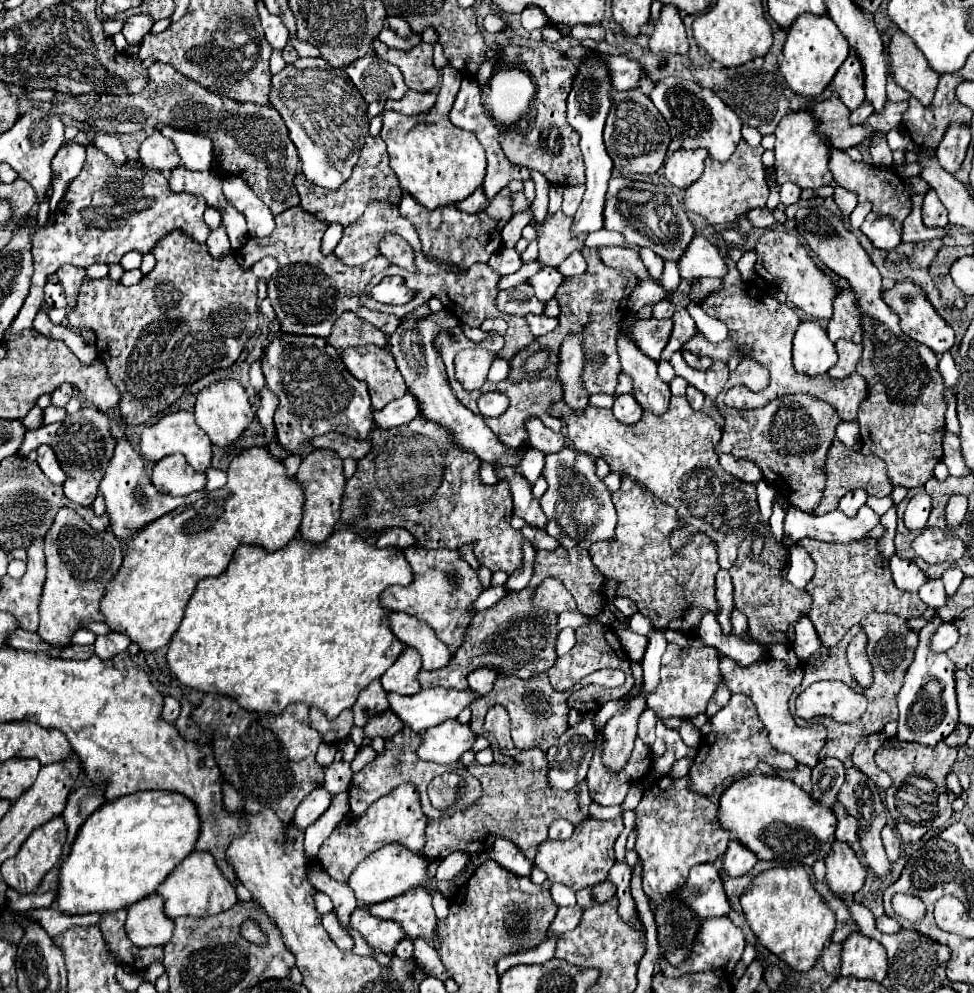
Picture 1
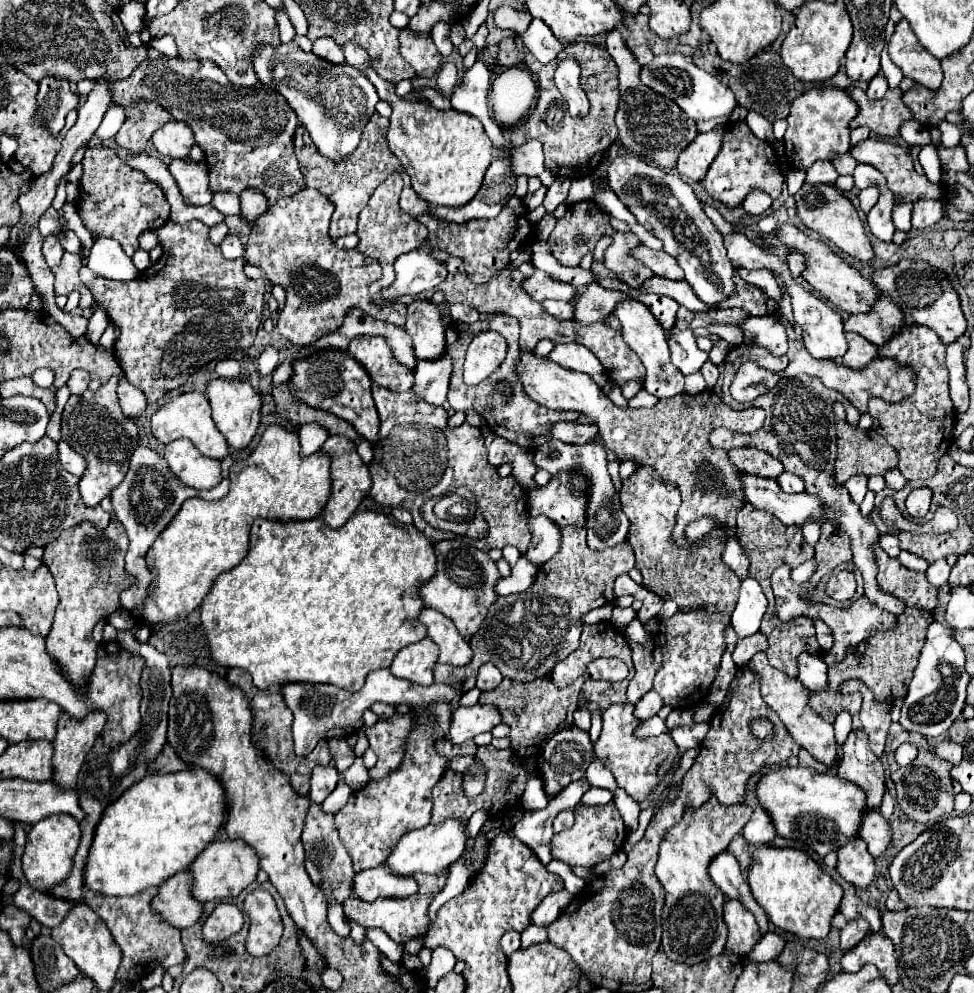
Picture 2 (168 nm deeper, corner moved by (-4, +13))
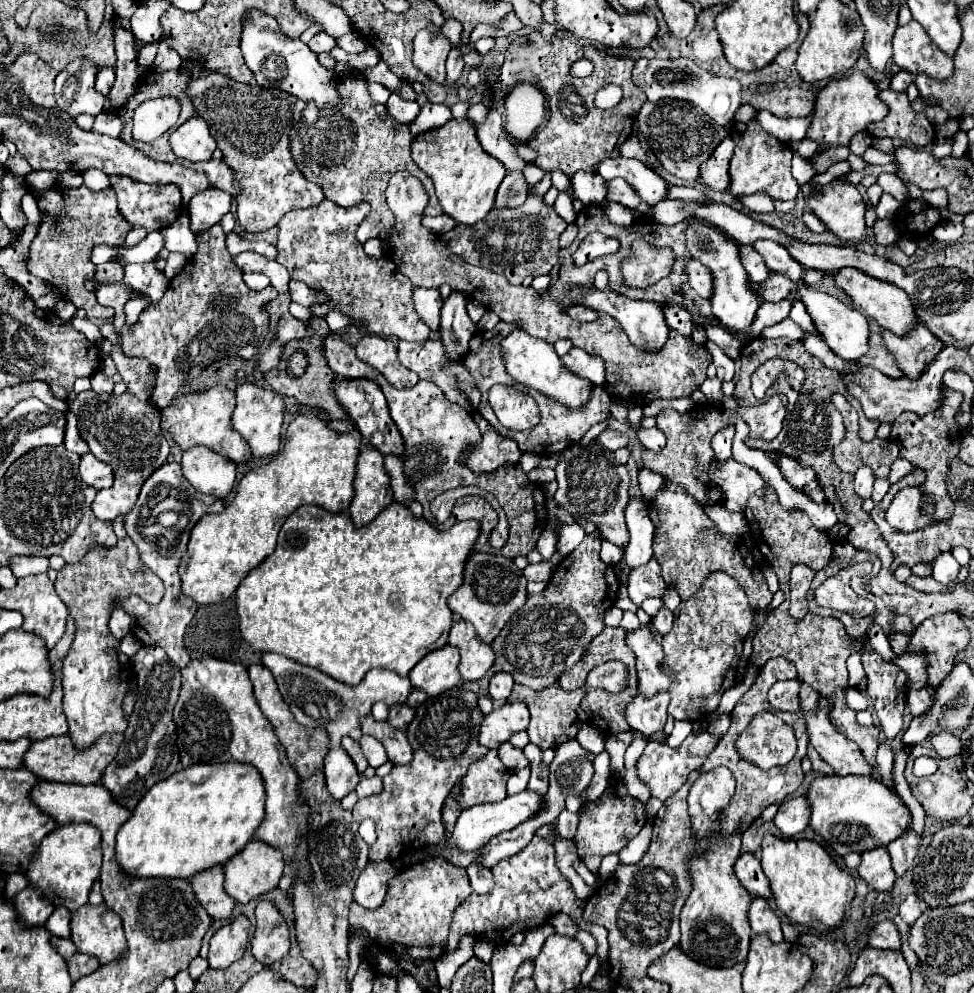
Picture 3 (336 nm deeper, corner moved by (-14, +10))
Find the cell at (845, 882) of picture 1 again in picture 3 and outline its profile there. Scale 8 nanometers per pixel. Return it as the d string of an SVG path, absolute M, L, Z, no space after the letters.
M875 848L861 854L859 876L879 892L889 892L895 884L895 872L891 868L891 856L887 848Z

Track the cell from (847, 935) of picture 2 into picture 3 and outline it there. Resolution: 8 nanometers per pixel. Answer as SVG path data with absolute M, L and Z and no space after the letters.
M891 920L879 922L871 934L869 934L869 946L873 948L889 948L889 950L901 950L901 936L897 926Z

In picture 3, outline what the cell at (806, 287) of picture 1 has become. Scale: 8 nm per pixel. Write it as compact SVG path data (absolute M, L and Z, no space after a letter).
M841 268L833 278L835 278L835 284L853 298L855 308L871 316L873 320L877 320L877 324L883 330L889 330L897 336L907 336L919 324L919 318L915 316L915 306L911 304L911 298L907 296L907 292L903 292L901 288L883 280L875 280L855 268Z

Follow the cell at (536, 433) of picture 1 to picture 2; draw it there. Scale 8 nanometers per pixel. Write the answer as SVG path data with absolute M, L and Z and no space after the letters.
M557 421L557 425L551 425L551 435L563 443L587 443L593 441L597 435L597 427L595 425L587 425L587 423L577 423L577 421Z

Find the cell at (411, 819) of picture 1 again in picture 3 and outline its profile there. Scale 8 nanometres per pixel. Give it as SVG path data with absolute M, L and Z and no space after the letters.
M453 686L439 696L431 696L417 706L415 720L407 728L409 744L413 746L413 760L393 770L383 778L385 790L377 796L361 798L353 816L357 822L373 818L377 824L377 842L371 846L369 860L397 860L399 856L439 844L445 836L441 822L441 808L451 794L457 780L467 774L467 768L487 754L477 740L483 712L477 704L477 694Z

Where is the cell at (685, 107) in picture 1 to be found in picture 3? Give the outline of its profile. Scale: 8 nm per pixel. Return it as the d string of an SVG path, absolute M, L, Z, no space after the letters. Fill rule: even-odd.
M641 58L635 62L635 68L633 68L633 84L641 88L651 102L657 102L663 98L677 98L677 100L693 102L703 112L707 112L719 126L727 130L733 126L733 114L741 104L741 84L737 80L715 76L699 68L689 58L677 58L677 60L675 58L669 58L669 60ZM671 62L685 64L685 66L671 66Z

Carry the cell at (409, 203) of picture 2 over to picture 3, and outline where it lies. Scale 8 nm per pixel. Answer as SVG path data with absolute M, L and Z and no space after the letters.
M349 72L337 78L337 88L343 100L335 106L317 108L307 102L301 112L299 122L291 128L289 148L297 168L309 182L315 182L323 188L327 200L339 206L353 206L363 200L371 204L371 214L357 228L357 240L365 244L371 238L387 240L387 232L391 232L391 224L395 224L395 216L385 204L385 188L389 178L399 170L409 170L413 176L421 180L429 194L429 204L425 208L427 216L439 216L443 210L439 208L433 182L417 168L411 160L411 134L407 124L399 124L383 104L375 104L367 92L367 80L361 72Z

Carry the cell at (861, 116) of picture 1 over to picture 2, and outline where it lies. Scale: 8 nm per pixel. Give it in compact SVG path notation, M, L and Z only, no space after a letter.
M877 75L877 77L873 77L873 79L871 79L871 83L869 83L867 97L869 97L869 99L881 99L881 97L885 95L885 91L887 91L887 89L889 89L887 79L885 79L883 75Z

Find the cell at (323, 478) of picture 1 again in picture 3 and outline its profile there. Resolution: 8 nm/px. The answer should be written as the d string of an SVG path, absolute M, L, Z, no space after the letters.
M371 446L361 448L355 476L355 498L349 508L355 526L373 522L383 508L393 502L391 478L383 466L383 460L385 456L379 450Z

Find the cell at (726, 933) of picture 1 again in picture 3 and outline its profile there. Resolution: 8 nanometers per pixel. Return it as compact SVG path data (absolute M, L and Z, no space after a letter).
M755 898L751 908L749 908L749 924L753 934L769 934L773 942L783 942L783 932L781 932L781 920L779 916L771 910L767 900Z

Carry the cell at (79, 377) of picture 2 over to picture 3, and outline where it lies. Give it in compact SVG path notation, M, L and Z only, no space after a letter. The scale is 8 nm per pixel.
M97 372L97 374L91 376L91 386L93 386L93 390L99 392L99 394L101 394L101 392L111 394L111 392L113 392L113 386L115 386L115 380L109 378L109 376L105 376L103 372Z

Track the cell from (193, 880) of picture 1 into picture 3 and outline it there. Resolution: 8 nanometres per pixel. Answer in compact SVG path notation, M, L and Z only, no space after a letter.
M253 840L253 842L249 842L245 846L243 852L233 856L225 864L225 890L237 902L247 904L249 900L259 898L259 896L267 894L269 890L277 888L277 884L279 884L279 880L283 876L283 868L285 868L285 860L283 860L283 854L279 852L279 848L273 848L273 846L265 844L265 842Z

